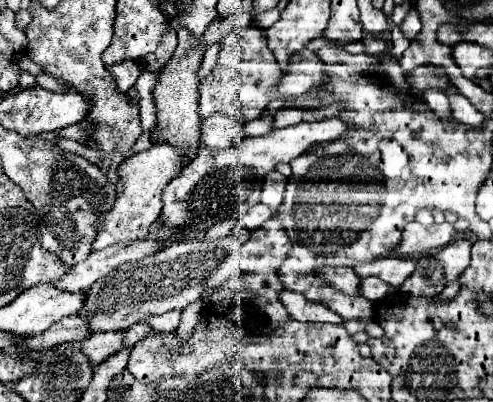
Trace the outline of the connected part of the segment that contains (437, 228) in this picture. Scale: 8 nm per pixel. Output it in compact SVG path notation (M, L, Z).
M412 222L406 226L400 244L394 248L392 254L398 258L420 258L420 256L432 256L436 250L450 244L454 238L452 224L434 224L430 228L424 228L418 222Z

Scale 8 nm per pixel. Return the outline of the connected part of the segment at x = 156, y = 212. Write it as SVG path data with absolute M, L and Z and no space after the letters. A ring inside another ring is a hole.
M154 144L146 152L134 154L132 158L124 160L124 164L118 166L116 200L112 210L100 216L102 226L98 228L92 250L102 250L118 242L134 242L146 238L150 224L156 222L162 212L162 190L182 170L182 158L184 152L180 148L170 144Z

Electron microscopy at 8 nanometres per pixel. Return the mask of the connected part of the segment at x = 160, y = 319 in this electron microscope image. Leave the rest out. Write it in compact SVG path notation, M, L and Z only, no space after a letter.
M170 310L170 312L162 314L162 316L152 316L152 318L148 318L146 322L148 322L154 330L174 332L174 330L178 328L178 324L180 324L180 314L182 314L182 310Z

